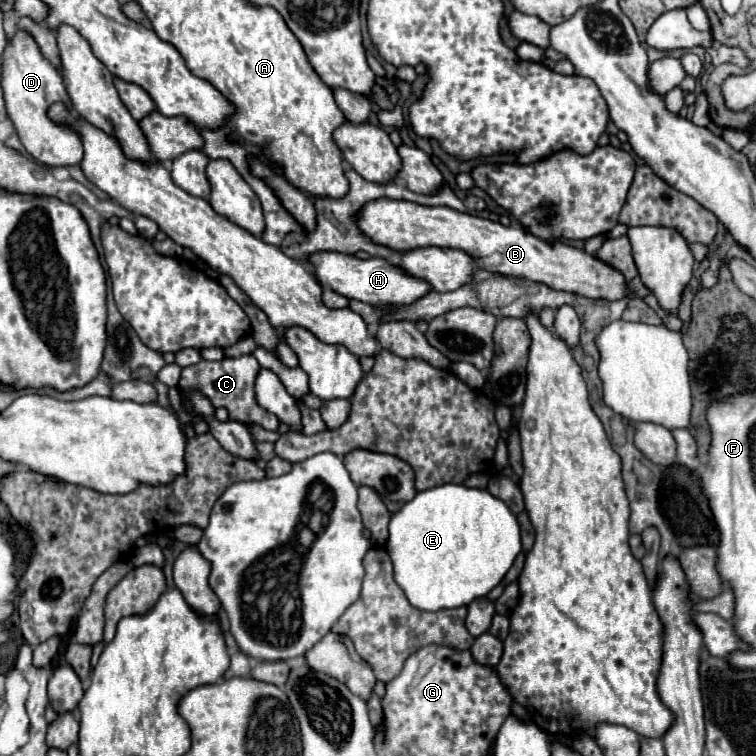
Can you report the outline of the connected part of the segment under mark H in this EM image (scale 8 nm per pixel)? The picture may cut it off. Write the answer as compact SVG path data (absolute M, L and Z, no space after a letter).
M318 252L310 258L310 266L314 268L314 274L322 286L330 286L334 292L350 298L368 302L372 306L410 306L412 302L424 298L432 290L430 282L410 276L400 266L392 264L390 260L382 258L368 258L360 260L354 256L344 256L336 252Z

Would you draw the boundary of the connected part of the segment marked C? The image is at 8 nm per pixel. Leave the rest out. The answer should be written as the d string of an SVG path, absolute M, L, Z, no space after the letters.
M246 354L240 358L224 358L220 362L208 362L208 360L200 360L194 366L188 366L182 370L180 382L178 382L178 390L200 390L200 394L204 394L214 408L226 408L228 410L228 418L246 426L262 426L264 430L278 430L280 420L258 406L256 396L254 396L254 378L260 370L260 364L254 356Z

